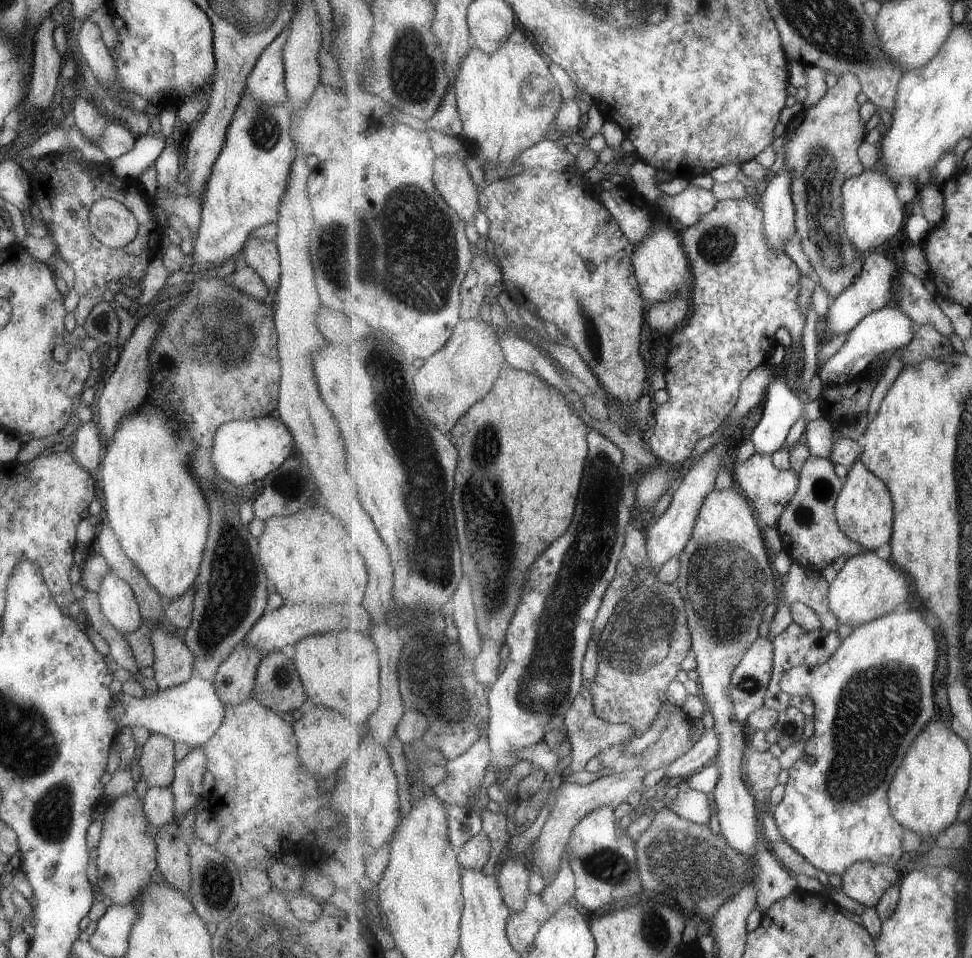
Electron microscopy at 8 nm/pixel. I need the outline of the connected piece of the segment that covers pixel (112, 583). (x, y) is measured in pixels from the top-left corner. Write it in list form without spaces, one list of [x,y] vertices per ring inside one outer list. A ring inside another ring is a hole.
[[[108,572],[102,578],[97,594],[102,614],[123,635],[132,634],[144,625],[140,606],[138,606],[132,587],[126,584],[116,572]]]

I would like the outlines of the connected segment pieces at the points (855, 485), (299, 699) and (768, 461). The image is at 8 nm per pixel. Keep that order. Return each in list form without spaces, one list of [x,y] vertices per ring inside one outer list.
[[[860,459],[849,471],[843,493],[837,502],[838,522],[852,540],[863,544],[867,549],[876,551],[884,544],[891,544],[895,533],[895,502],[891,488],[883,478],[874,474]]]
[[[274,651],[262,657],[257,668],[253,697],[262,706],[280,715],[306,709],[309,699],[289,651]]]
[[[756,450],[748,460],[738,460],[734,464],[734,476],[740,482],[739,489],[746,492],[755,504],[759,512],[759,519],[766,528],[778,528],[780,520],[788,508],[788,504],[794,500],[800,486],[801,474],[794,470],[780,470],[775,465],[774,452],[760,452]]]

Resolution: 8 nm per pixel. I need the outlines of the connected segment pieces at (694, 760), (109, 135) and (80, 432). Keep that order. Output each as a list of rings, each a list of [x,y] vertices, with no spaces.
[[[716,729],[708,730],[704,740],[698,742],[688,754],[672,763],[663,773],[670,779],[682,776],[687,780],[697,771],[715,762],[718,754],[720,754],[720,748],[722,748],[722,743],[718,732],[716,732]]]
[[[108,119],[106,130],[100,136],[97,146],[108,156],[108,160],[114,160],[130,152],[134,146],[136,146],[136,138],[131,129]]]
[[[92,419],[76,430],[71,440],[74,440],[74,448],[71,451],[80,466],[93,474],[103,461],[104,451],[100,441],[98,424]]]

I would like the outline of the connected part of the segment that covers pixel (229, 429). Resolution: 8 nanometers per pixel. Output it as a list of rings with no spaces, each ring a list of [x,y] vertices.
[[[268,415],[264,418],[222,424],[214,434],[209,457],[218,476],[236,486],[248,486],[282,466],[284,460],[294,453],[294,448],[294,438],[290,429],[280,418]]]

